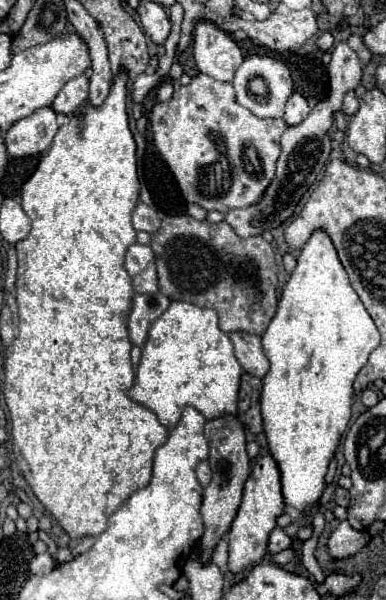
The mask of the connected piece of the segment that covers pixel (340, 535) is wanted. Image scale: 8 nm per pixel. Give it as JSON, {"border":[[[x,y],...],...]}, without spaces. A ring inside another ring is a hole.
{"border":[[[340,521],[340,525],[336,527],[336,531],[332,533],[328,541],[328,553],[334,559],[352,557],[368,543],[368,539],[370,535],[366,531],[356,531],[350,527],[348,521]]]}

